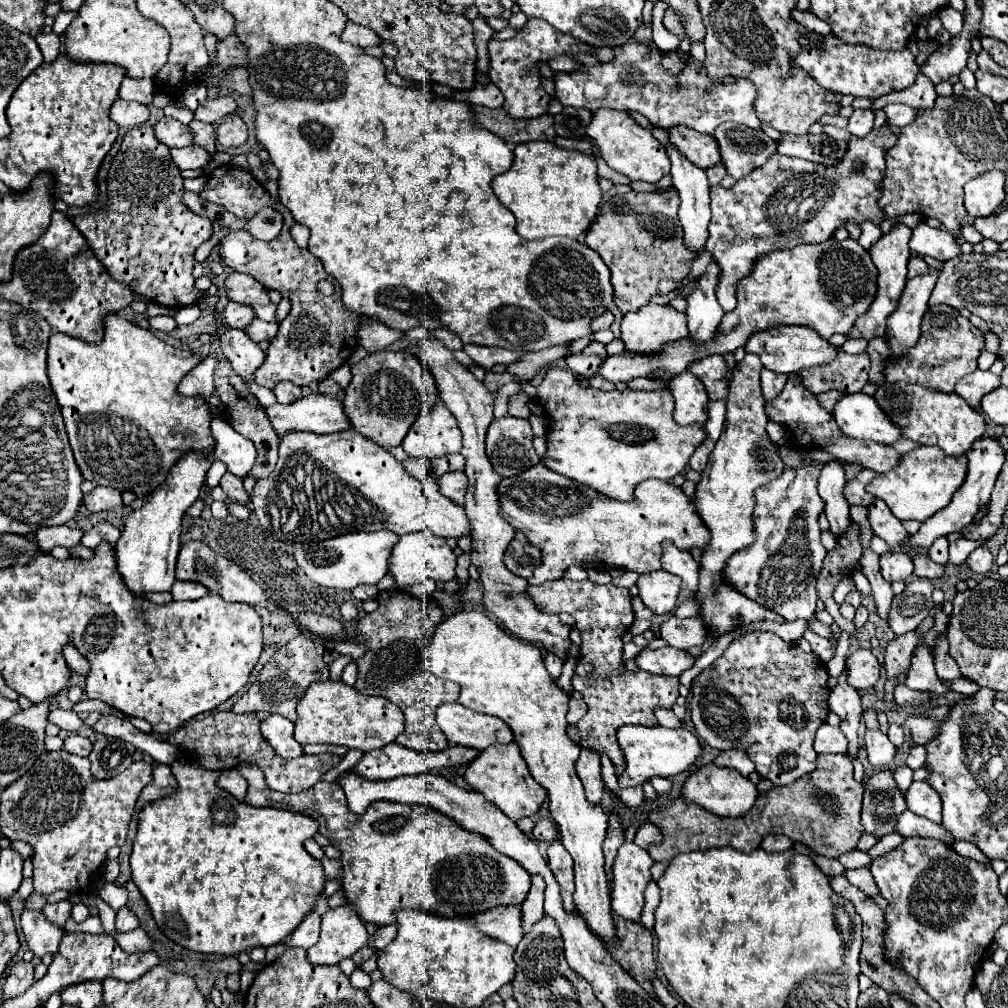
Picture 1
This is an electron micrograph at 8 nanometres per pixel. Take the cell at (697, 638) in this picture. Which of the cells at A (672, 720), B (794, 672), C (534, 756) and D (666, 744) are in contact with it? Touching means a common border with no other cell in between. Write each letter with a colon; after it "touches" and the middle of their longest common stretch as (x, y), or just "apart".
A: apart
B: apart
C: apart
D: apart

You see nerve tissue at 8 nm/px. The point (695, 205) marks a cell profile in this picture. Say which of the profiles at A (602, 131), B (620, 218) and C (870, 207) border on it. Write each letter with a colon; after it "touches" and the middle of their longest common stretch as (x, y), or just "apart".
A: touches (663, 147)
B: touches (681, 224)
C: touches (710, 216)

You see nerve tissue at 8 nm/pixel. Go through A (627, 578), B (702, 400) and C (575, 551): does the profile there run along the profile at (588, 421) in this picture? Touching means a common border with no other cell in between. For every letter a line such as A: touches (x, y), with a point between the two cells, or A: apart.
A: apart
B: touches (674, 409)
C: touches (599, 491)

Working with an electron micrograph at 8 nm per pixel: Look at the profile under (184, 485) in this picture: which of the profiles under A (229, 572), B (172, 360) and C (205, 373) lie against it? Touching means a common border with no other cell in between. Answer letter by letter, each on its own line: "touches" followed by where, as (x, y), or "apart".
A: touches (177, 562)
B: touches (175, 464)
C: apart

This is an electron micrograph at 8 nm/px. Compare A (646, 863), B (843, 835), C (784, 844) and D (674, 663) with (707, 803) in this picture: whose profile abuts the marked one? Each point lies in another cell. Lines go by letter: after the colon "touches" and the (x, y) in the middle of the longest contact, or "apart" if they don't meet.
A: apart
B: touches (714, 813)
C: apart
D: apart

